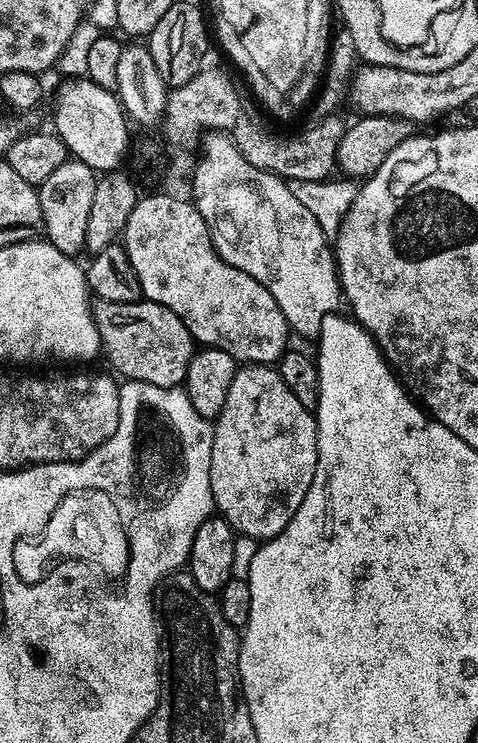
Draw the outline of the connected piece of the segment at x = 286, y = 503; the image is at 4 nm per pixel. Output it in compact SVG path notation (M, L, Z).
M244 364L230 382L226 406L216 417L212 433L210 489L215 511L249 541L263 542L282 534L314 482L318 442L313 409L294 398L273 365Z

